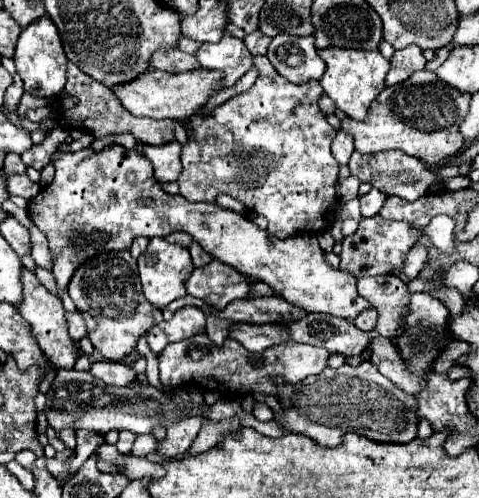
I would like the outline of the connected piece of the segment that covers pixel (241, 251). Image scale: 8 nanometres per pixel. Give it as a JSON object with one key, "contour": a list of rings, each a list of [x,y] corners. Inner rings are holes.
{"contour":[[[121,145],[105,147],[103,151],[93,151],[91,147],[81,151],[55,151],[51,155],[51,163],[55,167],[55,179],[49,187],[41,191],[39,197],[29,201],[29,217],[49,239],[49,249],[53,251],[53,275],[57,279],[59,289],[67,289],[67,283],[73,271],[87,259],[99,251],[113,249],[129,249],[135,237],[167,237],[175,231],[189,233],[209,255],[215,259],[239,269],[249,279],[259,279],[275,289],[277,295],[285,297],[289,303],[309,311],[309,313],[329,313],[343,319],[355,319],[361,311],[369,309],[371,303],[365,301],[357,293],[357,277],[333,269],[325,261],[323,249],[319,249],[317,237],[313,233],[295,235],[285,241],[269,241],[267,233],[261,231],[253,221],[245,219],[239,213],[229,209],[221,209],[215,203],[189,203],[181,199],[181,195],[169,195],[161,189],[161,185],[153,179],[153,167],[149,159],[137,155],[135,149],[125,149]]]}

